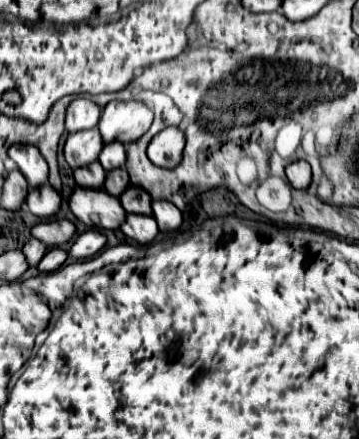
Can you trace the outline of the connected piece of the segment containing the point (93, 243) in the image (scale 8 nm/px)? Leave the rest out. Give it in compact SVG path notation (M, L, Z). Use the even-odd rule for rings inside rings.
M91 229L91 231L81 233L81 235L75 239L75 243L73 243L69 255L71 255L73 259L89 259L89 257L97 255L97 253L103 249L105 243L107 243L107 237L105 237L101 231Z

